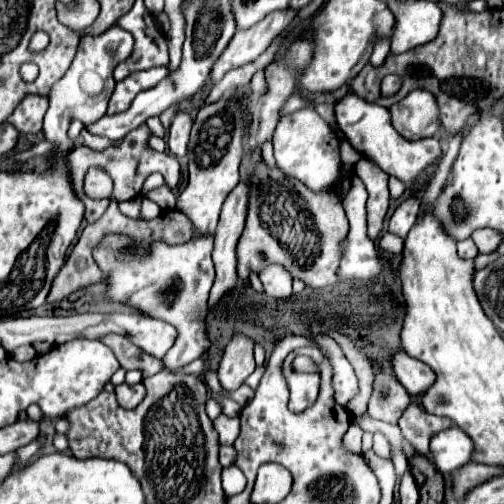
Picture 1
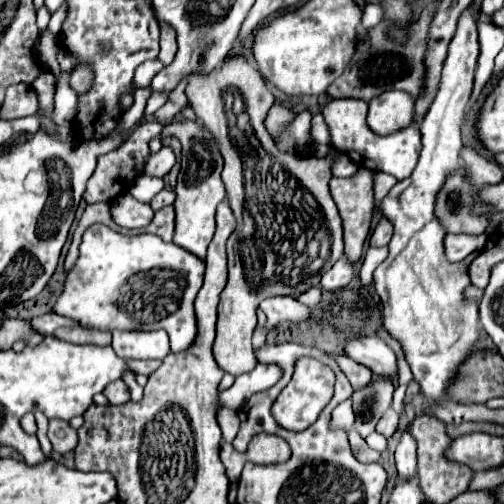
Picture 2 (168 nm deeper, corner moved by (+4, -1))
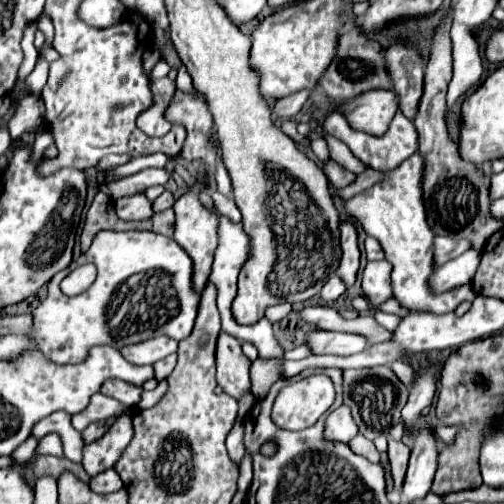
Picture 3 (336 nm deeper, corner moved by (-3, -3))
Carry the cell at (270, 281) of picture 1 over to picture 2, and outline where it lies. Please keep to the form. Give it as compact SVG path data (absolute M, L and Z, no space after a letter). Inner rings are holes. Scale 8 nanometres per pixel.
M268 297L260 303L260 309L266 313L268 323L266 329L272 329L276 323L282 321L306 321L312 315L312 309L298 303L294 297Z

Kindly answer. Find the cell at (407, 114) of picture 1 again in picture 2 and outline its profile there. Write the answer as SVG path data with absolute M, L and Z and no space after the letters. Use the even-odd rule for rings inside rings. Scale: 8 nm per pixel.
M388 91L368 101L368 127L378 135L390 135L414 121L414 99L408 93Z

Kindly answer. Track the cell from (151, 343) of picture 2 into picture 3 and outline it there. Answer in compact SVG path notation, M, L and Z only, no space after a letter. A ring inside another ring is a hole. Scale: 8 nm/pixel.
M155 337L121 349L123 357L135 365L153 365L155 361L177 351L177 341L171 337Z

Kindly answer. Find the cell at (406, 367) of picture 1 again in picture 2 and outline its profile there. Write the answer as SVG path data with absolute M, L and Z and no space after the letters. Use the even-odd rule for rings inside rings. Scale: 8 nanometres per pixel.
M376 335L354 337L348 339L342 347L344 355L366 365L372 373L382 377L394 377L396 371L396 355L394 351Z

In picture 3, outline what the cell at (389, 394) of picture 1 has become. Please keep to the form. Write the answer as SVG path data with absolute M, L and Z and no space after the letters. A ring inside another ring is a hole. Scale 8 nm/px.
M389 439L389 461L391 461L395 489L401 489L403 479L405 479L405 471L407 471L407 461L409 461L409 447L403 441Z

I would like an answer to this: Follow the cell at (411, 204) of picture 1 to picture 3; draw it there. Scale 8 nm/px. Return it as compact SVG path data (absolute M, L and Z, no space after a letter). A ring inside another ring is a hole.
M367 237L365 239L365 251L367 251L367 259L373 261L373 259L383 259L383 247L377 239L371 239Z

